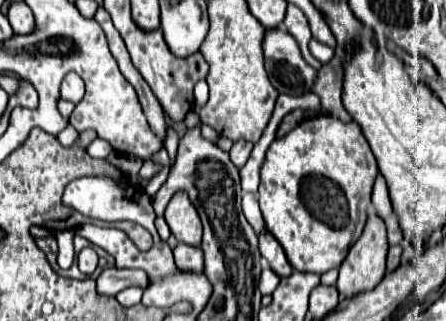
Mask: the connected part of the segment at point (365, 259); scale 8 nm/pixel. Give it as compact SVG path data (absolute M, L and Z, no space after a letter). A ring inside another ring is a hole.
M370 211L366 227L364 227L360 239L350 247L350 263L344 261L338 269L338 283L336 283L336 287L338 287L339 296L345 299L350 298L350 295L354 295L354 293L374 289L382 281L382 277L384 277L386 253L388 253L386 223L378 217L376 211ZM344 265L346 265L346 269L344 269Z

